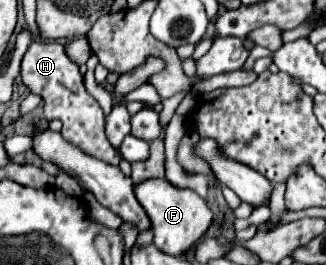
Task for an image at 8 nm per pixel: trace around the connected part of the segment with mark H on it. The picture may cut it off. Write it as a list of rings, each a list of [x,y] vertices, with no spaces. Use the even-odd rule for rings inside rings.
[[[36,40],[30,44],[28,52],[24,54],[22,60],[22,70],[20,70],[22,82],[30,88],[30,92],[40,94],[44,98],[44,116],[46,120],[62,120],[62,136],[76,144],[80,150],[84,150],[90,156],[96,156],[98,160],[104,160],[108,164],[118,166],[122,156],[112,144],[108,142],[104,134],[104,112],[100,104],[86,92],[82,74],[78,66],[66,56],[64,46],[58,42],[42,42]]]

